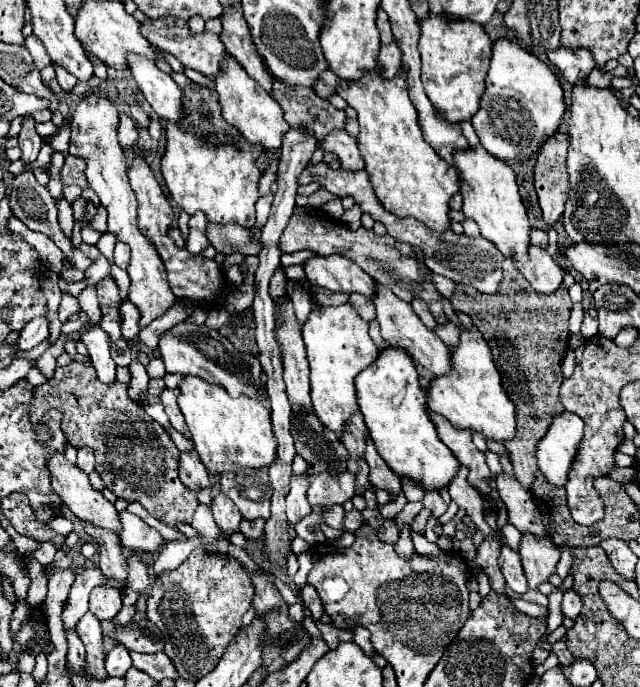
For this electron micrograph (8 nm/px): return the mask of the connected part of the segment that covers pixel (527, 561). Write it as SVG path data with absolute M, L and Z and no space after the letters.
M522 534L520 556L528 586L536 588L538 584L548 582L548 578L556 572L560 548L552 542L552 538L536 538L534 534Z

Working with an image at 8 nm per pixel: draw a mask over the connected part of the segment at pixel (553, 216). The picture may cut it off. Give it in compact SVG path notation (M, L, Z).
M556 132L542 146L534 166L534 186L548 226L560 220L570 190L566 174L566 150L568 134Z

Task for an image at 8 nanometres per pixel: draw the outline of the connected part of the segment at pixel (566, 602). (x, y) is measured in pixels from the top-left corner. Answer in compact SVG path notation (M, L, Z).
M566 590L562 600L562 614L574 620L580 614L580 610L582 610L582 600L578 598L578 594L574 590Z

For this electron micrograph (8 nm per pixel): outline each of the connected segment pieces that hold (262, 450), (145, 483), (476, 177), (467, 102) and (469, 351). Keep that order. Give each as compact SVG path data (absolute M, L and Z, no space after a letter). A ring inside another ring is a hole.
M184 376L178 390L178 406L186 418L196 452L210 474L232 472L242 466L264 468L274 462L278 442L272 432L270 410L260 400L250 396L232 398L222 386L196 376Z
M70 362L64 368L56 368L52 380L34 388L30 420L38 422L50 408L62 412L62 432L68 444L90 446L94 450L96 472L108 490L128 502L138 500L164 524L176 526L176 522L192 522L198 498L178 478L180 452L166 430L128 396L126 384L118 380L102 384L92 364Z
M480 144L476 146L476 150L454 150L454 164L460 174L464 216L472 218L480 226L482 236L492 240L506 258L526 262L530 244L530 222L522 198L518 194L518 184L512 168L504 160L492 158L492 154L488 154Z
M432 14L418 20L418 24L422 32L418 44L422 58L422 82L428 98L448 122L470 120L478 112L480 96L484 94L484 78L492 56L492 42L486 30L476 26L476 22L436 18Z
M456 312L456 316L460 320L458 344L450 350L448 374L434 376L430 382L428 408L448 418L456 428L478 430L490 440L506 442L516 434L516 408L502 388L500 374L492 362L492 354L480 330L472 324L468 314Z

